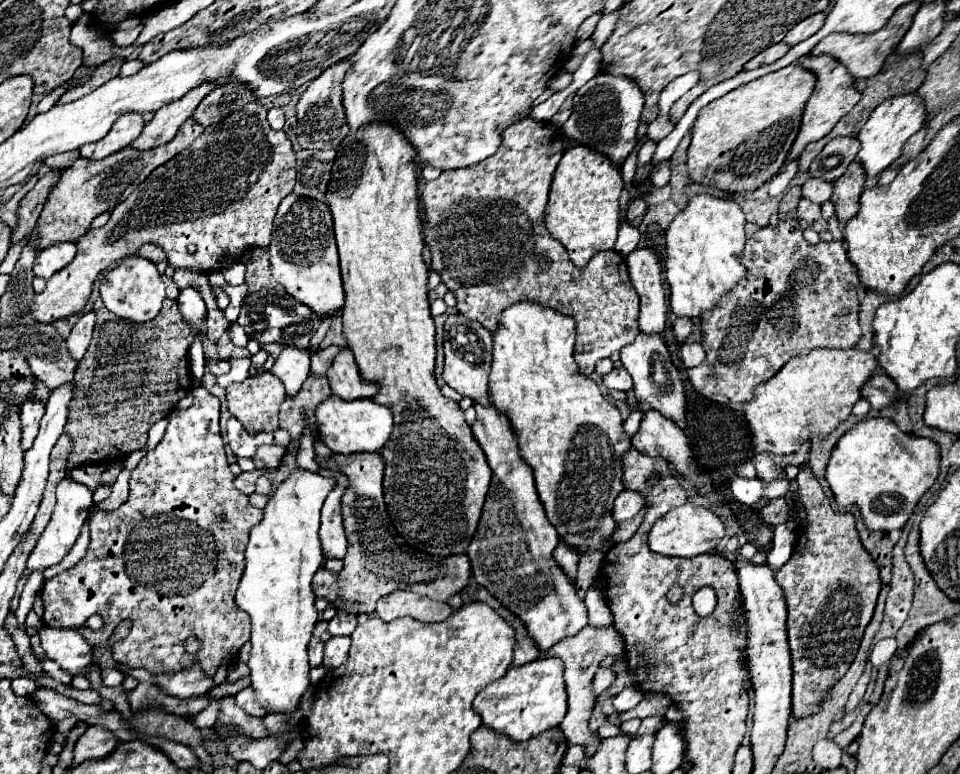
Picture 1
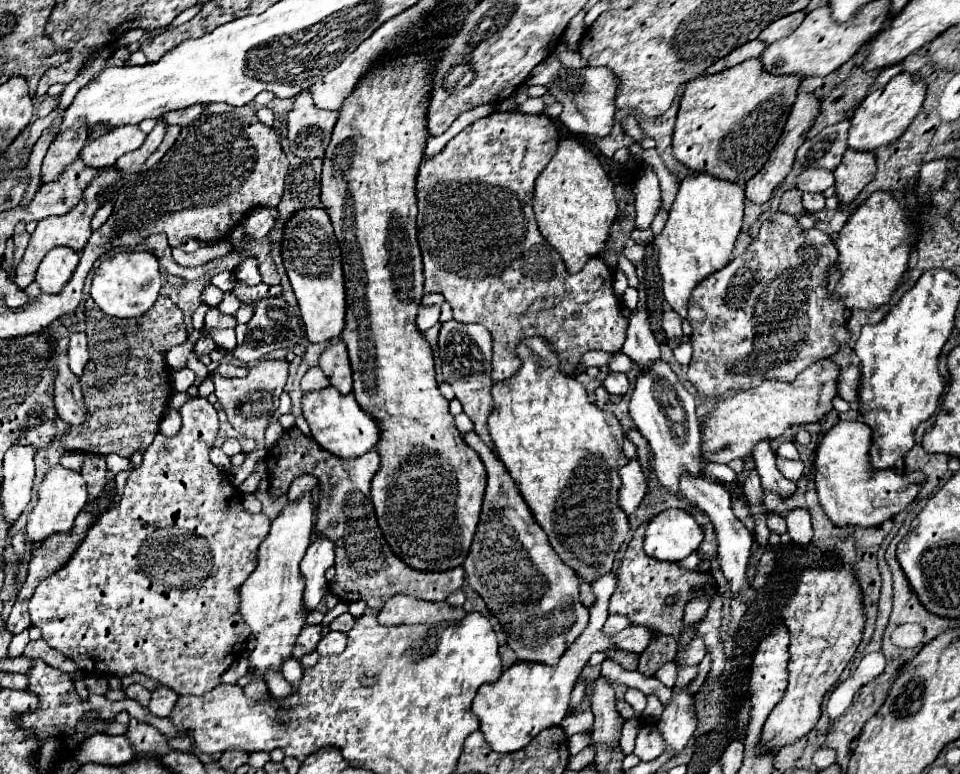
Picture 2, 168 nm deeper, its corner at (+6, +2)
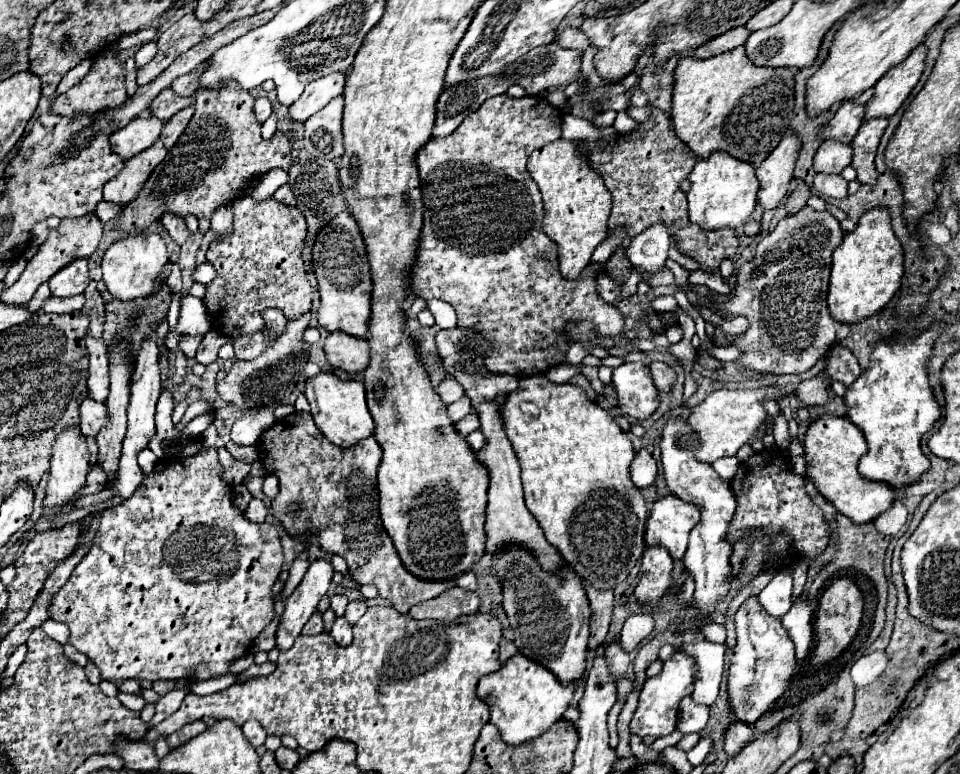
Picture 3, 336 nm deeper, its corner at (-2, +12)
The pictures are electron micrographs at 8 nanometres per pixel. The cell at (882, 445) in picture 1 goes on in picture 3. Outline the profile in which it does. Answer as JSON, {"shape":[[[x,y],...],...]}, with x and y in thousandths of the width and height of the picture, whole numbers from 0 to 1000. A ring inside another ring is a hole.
{"shape":[[[856,535],[848,543],[838,563],[838,594],[840,618],[850,628],[850,633],[881,669],[892,677],[906,674],[919,661],[923,661],[931,649],[931,636],[925,625],[900,620],[894,612],[894,594],[904,584],[900,561],[883,543],[867,535]]]}

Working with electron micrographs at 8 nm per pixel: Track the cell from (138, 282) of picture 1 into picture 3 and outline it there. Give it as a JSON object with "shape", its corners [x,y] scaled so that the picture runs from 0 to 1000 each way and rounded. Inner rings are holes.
{"shape":[[[133,302],[113,318],[113,323],[106,331],[106,354],[108,364],[117,382],[123,382],[125,388],[140,388],[150,385],[158,380],[158,372],[163,370],[163,362],[167,359],[167,351],[171,349],[175,339],[173,315],[167,302]]]}

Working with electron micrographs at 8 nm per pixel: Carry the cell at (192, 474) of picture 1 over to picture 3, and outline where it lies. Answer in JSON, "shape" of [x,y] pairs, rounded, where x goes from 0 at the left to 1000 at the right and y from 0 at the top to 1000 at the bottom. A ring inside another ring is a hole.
{"shape":[[[198,571],[190,579],[204,579],[200,587],[192,587],[183,592],[177,592],[171,599],[171,607],[152,615],[150,628],[146,628],[127,654],[115,656],[106,664],[102,687],[98,693],[94,713],[85,721],[85,726],[75,739],[69,757],[56,770],[56,778],[52,783],[52,793],[56,801],[67,804],[73,809],[73,832],[92,848],[94,855],[98,855],[104,866],[104,876],[119,881],[125,886],[131,879],[217,879],[223,873],[238,871],[240,858],[250,850],[260,835],[263,827],[281,806],[285,798],[285,778],[283,778],[283,757],[290,749],[296,716],[294,703],[290,695],[290,687],[283,677],[263,677],[256,672],[256,667],[244,654],[244,633],[231,620],[229,610],[231,602],[225,589],[225,579],[213,579],[208,571]]]}

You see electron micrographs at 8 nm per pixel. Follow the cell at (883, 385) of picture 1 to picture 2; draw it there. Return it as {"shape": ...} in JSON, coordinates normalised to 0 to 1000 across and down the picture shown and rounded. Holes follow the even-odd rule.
{"shape":[[[881,473],[875,478],[875,499],[873,499],[873,509],[885,519],[885,522],[892,522],[896,517],[896,488],[898,488],[898,481],[894,473]]]}

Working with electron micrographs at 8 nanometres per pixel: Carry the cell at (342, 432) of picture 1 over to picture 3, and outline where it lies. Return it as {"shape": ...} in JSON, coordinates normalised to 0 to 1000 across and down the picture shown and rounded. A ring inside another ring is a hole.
{"shape":[[[331,481],[327,488],[319,491],[319,514],[323,519],[325,540],[331,556],[350,576],[365,579],[375,568],[390,561],[390,543],[381,525],[379,494],[375,491],[354,491],[344,481]]]}

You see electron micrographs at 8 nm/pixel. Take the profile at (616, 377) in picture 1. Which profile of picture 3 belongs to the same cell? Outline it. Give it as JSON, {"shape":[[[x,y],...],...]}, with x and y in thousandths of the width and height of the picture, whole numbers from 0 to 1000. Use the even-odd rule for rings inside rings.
{"shape":[[[652,468],[640,478],[638,496],[644,509],[644,527],[648,535],[671,543],[688,525],[688,509],[681,499],[677,475],[669,468]]]}

